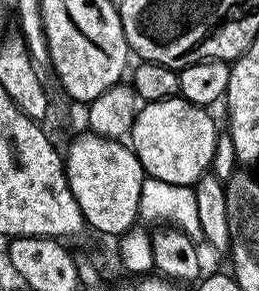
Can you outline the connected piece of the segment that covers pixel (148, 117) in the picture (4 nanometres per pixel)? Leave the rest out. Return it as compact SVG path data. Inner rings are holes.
M179 96L143 103L136 111L130 145L135 150L145 175L158 180L166 180L166 184L195 187L198 179L211 171L214 148L218 144L218 127L216 127L215 120L208 114L211 113L205 107L195 106Z

